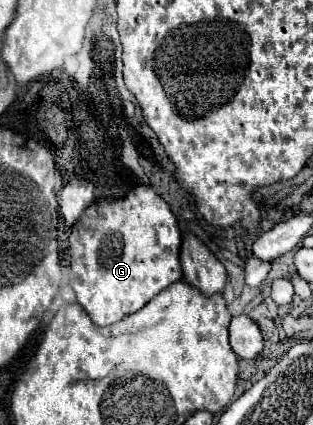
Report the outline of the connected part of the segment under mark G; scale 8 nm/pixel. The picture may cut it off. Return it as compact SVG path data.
M137 186L125 198L119 200L97 200L91 204L79 222L71 228L69 236L69 286L77 294L77 302L89 314L97 326L109 326L119 322L123 316L141 310L161 290L183 278L181 262L181 230L179 222L161 196L151 186Z

